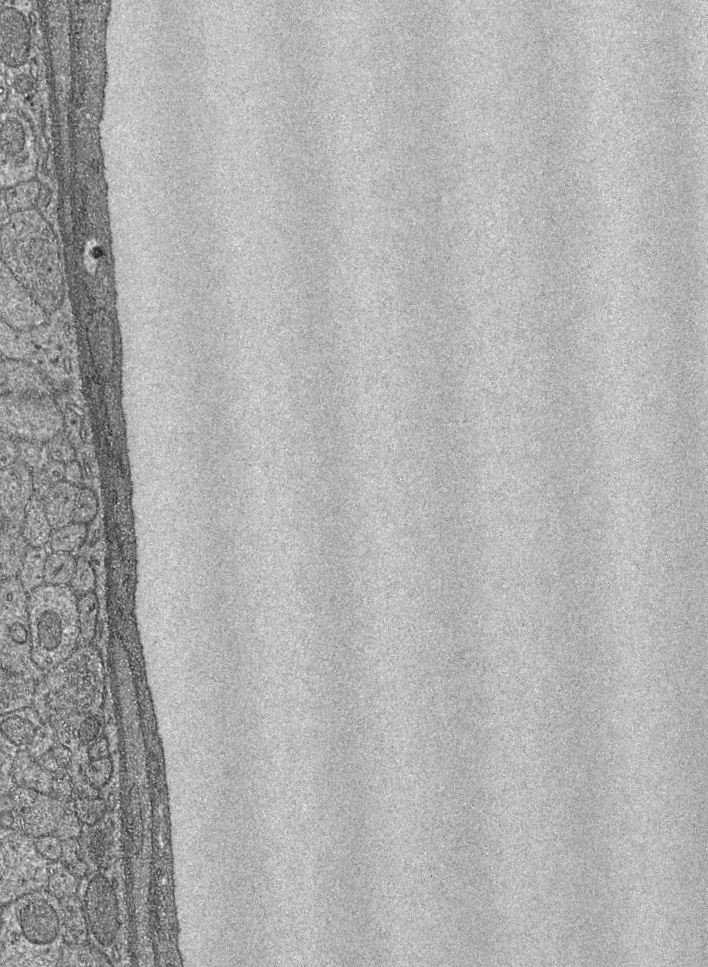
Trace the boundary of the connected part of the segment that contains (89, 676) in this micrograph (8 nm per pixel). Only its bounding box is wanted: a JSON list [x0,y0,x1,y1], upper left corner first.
[46,645,104,797]

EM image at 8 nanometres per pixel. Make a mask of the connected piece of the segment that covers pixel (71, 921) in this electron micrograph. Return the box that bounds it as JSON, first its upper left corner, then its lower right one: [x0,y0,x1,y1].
[59,896,88,945]

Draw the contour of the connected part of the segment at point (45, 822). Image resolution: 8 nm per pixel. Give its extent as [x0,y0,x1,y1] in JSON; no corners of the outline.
[9,786,70,839]

